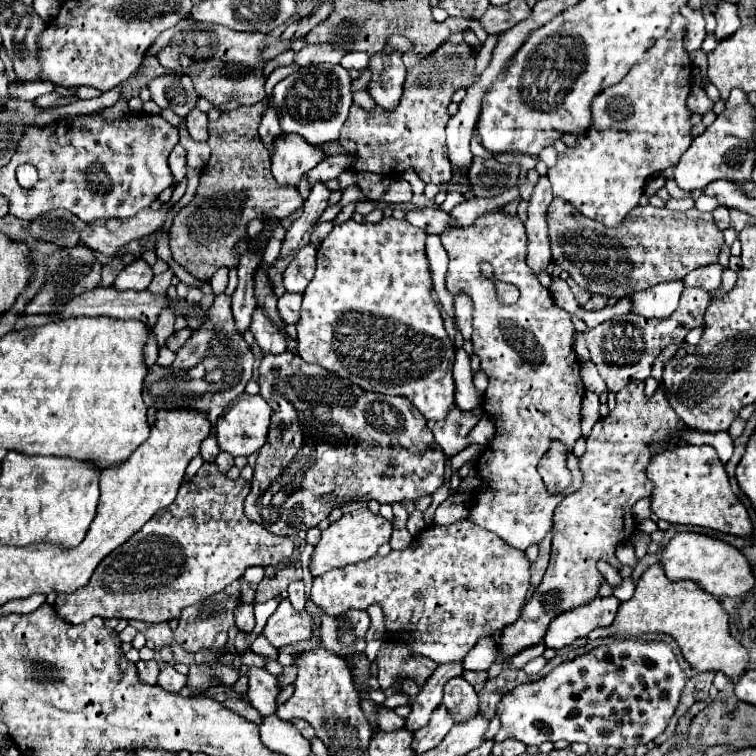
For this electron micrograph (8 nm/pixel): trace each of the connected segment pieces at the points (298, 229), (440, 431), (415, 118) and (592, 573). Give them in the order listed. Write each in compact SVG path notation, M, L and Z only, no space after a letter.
M314 183L310 189L308 199L304 201L302 207L302 215L292 223L292 227L286 233L286 239L282 243L282 253L280 257L292 253L294 249L298 249L300 239L306 231L310 231L316 223L316 219L324 213L324 209L328 207L328 197L330 197L330 189L326 187L326 183Z
M452 407L444 421L428 421L428 429L434 433L434 439L442 447L442 451L450 457L470 445L466 441L466 435L476 423L478 421L470 415L470 411L464 413Z
M444 43L434 55L426 57L416 67L408 69L404 97L396 111L384 111L376 107L372 113L366 113L358 105L352 105L350 115L340 131L340 137L324 145L324 149L328 151L328 155L334 155L338 153L338 141L344 143L346 153L358 153L358 161L354 161L356 171L394 175L412 167L424 183L446 183L452 177L452 167L448 163L444 147L446 123L450 119L446 107L452 101L452 93L456 89L468 87L478 79L472 71L472 49L466 43Z
M628 383L628 387L616 395L616 407L592 427L586 441L586 453L580 457L584 473L582 487L554 511L552 557L546 575L524 605L520 619L508 625L498 639L506 657L542 643L544 631L556 615L590 603L598 595L604 581L604 575L596 567L600 559L610 563L616 571L622 569L616 547L628 541L636 531L632 507L638 499L652 495L652 481L646 477L646 465L654 453L674 449L682 441L684 431L688 431L688 427L684 427L676 411L672 411L664 387L658 387L652 397L646 397L644 383Z

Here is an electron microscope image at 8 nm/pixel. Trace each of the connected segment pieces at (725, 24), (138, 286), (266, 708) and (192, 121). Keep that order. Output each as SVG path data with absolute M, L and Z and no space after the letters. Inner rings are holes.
M720 1L718 9L714 13L716 17L716 39L726 39L730 37L738 27L740 27L740 19L738 19L738 5L730 3L730 1Z
M138 257L120 271L120 275L114 281L114 287L120 289L120 291L124 291L124 289L142 291L150 285L152 277L154 277L154 273L152 273L150 265L142 257Z
M250 667L248 669L248 701L256 707L264 717L274 713L274 701L278 695L276 677L268 673L264 667Z
M192 109L188 115L186 115L186 125L188 125L188 131L190 131L190 137L196 141L196 143L206 143L208 141L208 117L206 113L198 111L198 109Z

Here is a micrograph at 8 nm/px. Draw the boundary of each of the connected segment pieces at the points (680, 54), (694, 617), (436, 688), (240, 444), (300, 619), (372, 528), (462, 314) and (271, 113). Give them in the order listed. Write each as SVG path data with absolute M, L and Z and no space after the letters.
M674 15L666 35L658 39L652 49L648 49L648 55L644 55L616 87L610 87L610 91L604 89L600 95L592 99L592 123L588 131L580 133L576 137L576 145L560 153L558 163L548 171L554 197L562 197L564 201L572 203L584 217L596 219L606 227L618 227L644 195L646 179L654 173L662 173L670 165L676 165L680 161L680 155L692 143L692 123L690 111L686 107L686 97L690 93L692 63L682 43L684 25L684 17Z
M660 563L646 569L646 573L636 583L636 593L630 601L624 601L618 609L618 615L612 625L598 627L588 635L588 641L598 637L638 637L646 631L658 631L672 635L684 659L698 671L724 671L728 677L738 677L744 673L748 665L748 651L732 637L728 627L728 613L724 611L722 603L708 595L708 591L700 591L696 583L676 581L672 583L664 575L664 567Z
M452 663L452 665L440 665L430 677L428 681L420 687L420 693L412 699L412 711L406 717L406 729L408 731L418 731L420 727L428 725L428 719L432 715L432 711L442 703L444 697L444 683L450 677L462 675L464 667L462 663Z
M242 393L236 397L232 407L220 415L216 423L216 435L222 451L228 451L232 457L256 453L268 435L272 409L258 395Z
M282 599L262 633L276 649L282 649L286 645L310 639L314 635L314 619L306 609L294 611L292 603Z
M360 507L360 509L352 511L352 513L344 513L340 521L332 523L326 531L322 531L322 539L314 547L314 553L312 553L310 571L312 571L314 577L318 577L318 575L324 575L330 569L366 561L366 559L376 555L380 545L390 541L390 535L392 535L392 521L384 519L380 513L374 515L366 507Z
M456 293L454 297L454 319L464 339L470 339L472 335L472 299L466 293Z
M268 97L268 109L264 113L264 119L260 121L260 137L266 143L266 147L272 149L270 145L278 135L282 135L282 129L280 129L278 119L276 119L276 109L272 107L272 97Z

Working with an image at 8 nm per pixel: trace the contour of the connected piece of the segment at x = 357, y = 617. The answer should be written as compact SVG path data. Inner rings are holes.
M348 611L348 619L352 621L356 637L364 637L370 627L370 615L366 611Z

